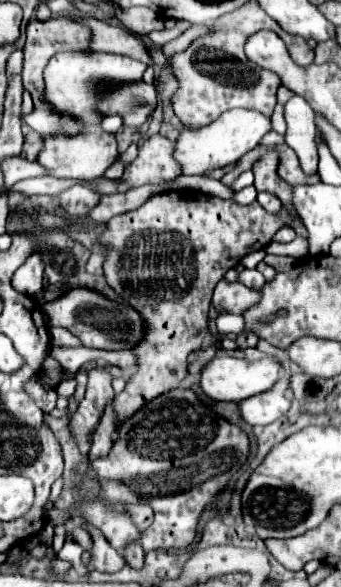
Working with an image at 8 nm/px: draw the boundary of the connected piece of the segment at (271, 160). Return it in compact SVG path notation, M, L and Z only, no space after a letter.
M270 149L262 159L258 159L252 167L254 171L254 185L256 191L268 191L272 195L276 195L282 203L286 203L286 207L292 209L290 205L290 185L276 173L278 171L278 151Z

